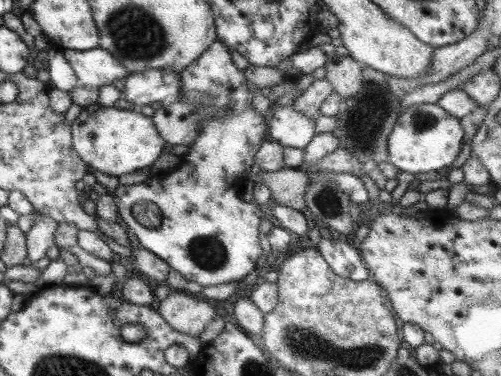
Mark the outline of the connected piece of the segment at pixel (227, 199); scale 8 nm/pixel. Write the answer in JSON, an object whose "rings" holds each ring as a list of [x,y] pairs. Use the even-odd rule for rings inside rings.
{"rings":[[[218,39],[179,73],[179,79],[179,99],[196,102],[203,94],[207,94],[215,98],[213,105],[217,108],[217,117],[199,123],[198,136],[188,147],[188,152],[181,156],[182,162],[173,172],[162,174],[160,179],[151,175],[147,180],[137,184],[118,184],[114,196],[109,195],[113,197],[117,214],[124,221],[126,229],[130,229],[134,234],[139,245],[162,259],[172,271],[178,271],[186,281],[194,281],[202,287],[230,283],[230,281],[237,282],[253,270],[256,259],[262,253],[258,244],[258,223],[262,219],[264,208],[245,203],[241,199],[240,189],[249,176],[254,153],[263,143],[264,130],[267,127],[263,116],[252,108],[249,82],[233,65],[228,48]],[[139,201],[150,201],[158,206],[161,220],[158,221],[157,227],[144,227],[134,220],[131,207]]]}

